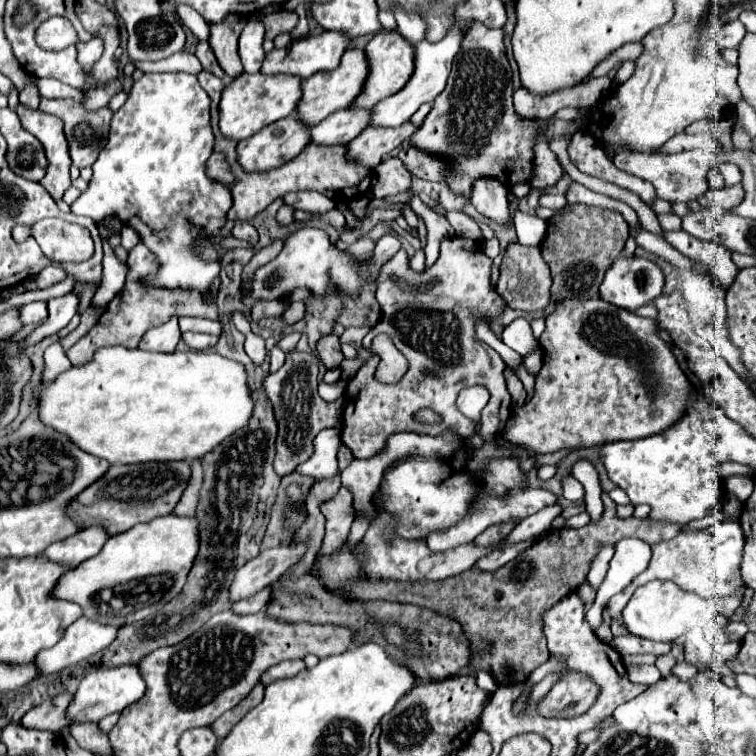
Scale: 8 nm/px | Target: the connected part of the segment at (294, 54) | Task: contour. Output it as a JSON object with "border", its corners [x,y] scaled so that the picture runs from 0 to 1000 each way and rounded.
{"border":[[[429,41],[423,46],[407,46],[402,52],[386,54],[376,65],[360,65],[357,70],[352,70],[352,78],[344,94],[352,99],[389,99],[397,104],[405,104],[421,94],[439,94],[447,89],[450,75],[460,62],[460,54],[463,52],[447,41]]]}

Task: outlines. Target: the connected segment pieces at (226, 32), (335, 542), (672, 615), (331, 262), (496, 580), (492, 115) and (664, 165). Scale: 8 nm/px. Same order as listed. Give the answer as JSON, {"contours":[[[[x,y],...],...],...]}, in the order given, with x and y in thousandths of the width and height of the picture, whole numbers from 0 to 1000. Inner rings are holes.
{"contours":[[[[299,20],[288,30],[278,30],[278,62],[302,102],[315,102],[323,91],[315,73],[315,49],[325,33],[320,20]]],[[[451,644],[447,655],[429,664],[423,675],[430,683],[430,708],[423,729],[437,731],[458,716],[463,694],[468,689],[468,655],[458,644]]],[[[860,769],[847,775],[833,792],[833,798],[823,808],[823,821],[833,832],[833,837],[862,845],[862,848],[894,848],[899,840],[915,832],[915,819],[921,821],[918,808],[931,806],[934,795],[918,784],[902,782],[897,774],[886,769]]],[[[399,300],[389,311],[384,311],[376,321],[376,329],[370,337],[352,351],[341,353],[331,372],[323,374],[323,388],[320,388],[320,403],[325,411],[333,411],[341,398],[360,398],[360,396],[373,396],[392,380],[405,380],[410,388],[418,393],[431,393],[434,382],[450,382],[455,390],[474,390],[479,382],[484,382],[489,374],[497,374],[503,366],[505,351],[519,343],[526,332],[524,327],[524,311],[508,311],[500,316],[497,329],[487,340],[487,345],[476,348],[471,340],[460,337],[458,332],[447,329],[442,319],[437,319],[437,311],[429,303],[418,300]],[[357,361],[368,361],[368,372],[354,380],[354,366]]],[[[804,649],[795,655],[799,663],[799,679],[791,692],[780,689],[767,700],[725,700],[720,710],[709,713],[696,729],[683,739],[661,750],[659,755],[638,755],[624,750],[611,761],[585,766],[579,771],[489,771],[489,769],[466,769],[460,776],[466,792],[489,795],[489,792],[513,792],[529,798],[548,798],[569,803],[579,811],[587,811],[611,824],[622,848],[646,853],[646,864],[638,872],[627,872],[622,885],[646,888],[661,906],[690,903],[698,893],[728,872],[722,856],[722,843],[717,837],[717,811],[722,803],[733,800],[741,790],[759,782],[778,761],[780,745],[796,721],[815,721],[825,710],[847,710],[854,718],[865,721],[897,708],[902,694],[886,692],[857,692],[854,687],[817,687],[815,665],[807,660]]],[[[622,30],[611,52],[611,75],[601,78],[590,118],[577,128],[558,168],[542,181],[542,192],[601,210],[603,239],[593,247],[616,261],[630,234],[656,234],[672,247],[704,234],[704,192],[717,160],[693,157],[680,147],[677,91],[667,75],[664,46],[664,38]]],[[[926,197],[899,200],[899,202],[889,202],[889,205],[873,205],[873,202],[849,205],[849,202],[833,202],[833,200],[828,202],[825,200],[825,202],[812,205],[810,213],[815,216],[817,224],[860,239],[868,250],[868,258],[881,266],[892,266],[892,269],[894,266],[918,266],[937,253],[937,226],[942,224],[942,205],[937,205]]]]}

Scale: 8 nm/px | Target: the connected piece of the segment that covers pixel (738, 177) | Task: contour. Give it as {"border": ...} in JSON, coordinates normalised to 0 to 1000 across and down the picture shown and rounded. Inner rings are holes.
{"border":[[[955,216],[952,218],[952,226],[955,226],[955,234],[958,234],[958,242],[960,245],[974,245],[981,239],[981,226],[979,221],[968,218],[968,216]]]}

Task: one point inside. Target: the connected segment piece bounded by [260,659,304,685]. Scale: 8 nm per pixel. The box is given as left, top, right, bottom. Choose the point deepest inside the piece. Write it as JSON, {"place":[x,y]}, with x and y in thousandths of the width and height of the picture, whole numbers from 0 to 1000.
{"place":[381,884]}

